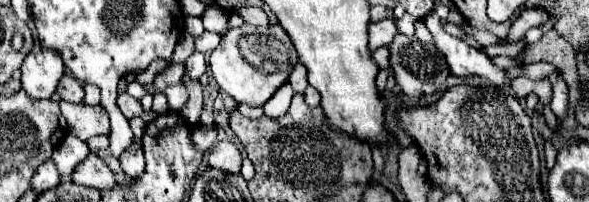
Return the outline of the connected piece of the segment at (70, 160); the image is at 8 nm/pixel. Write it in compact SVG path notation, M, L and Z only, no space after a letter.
M66 134L66 140L56 148L56 152L52 152L52 160L60 172L62 178L68 178L72 174L72 170L76 168L78 162L82 162L82 158L88 156L88 146L86 142L80 142L76 136Z

